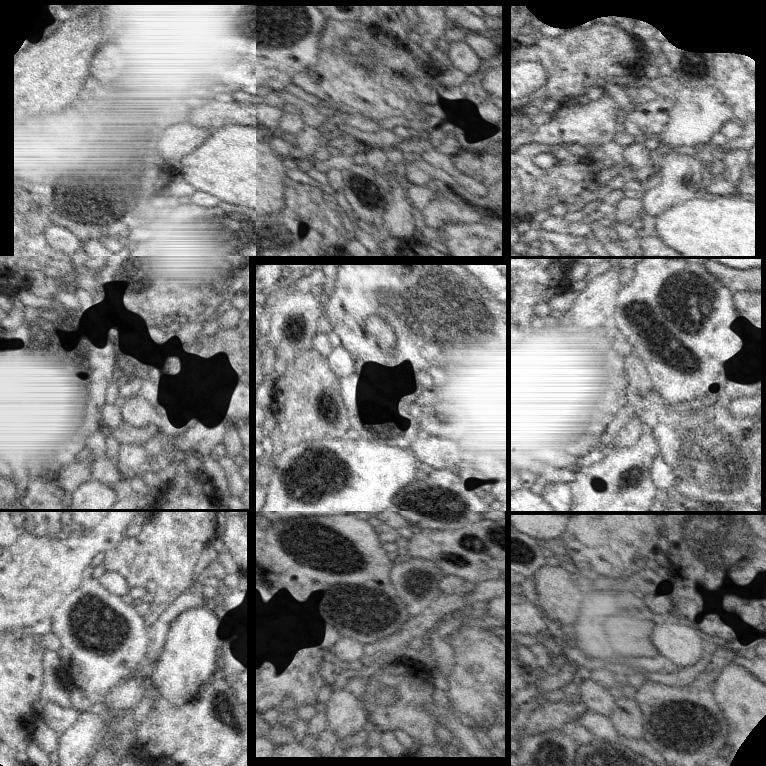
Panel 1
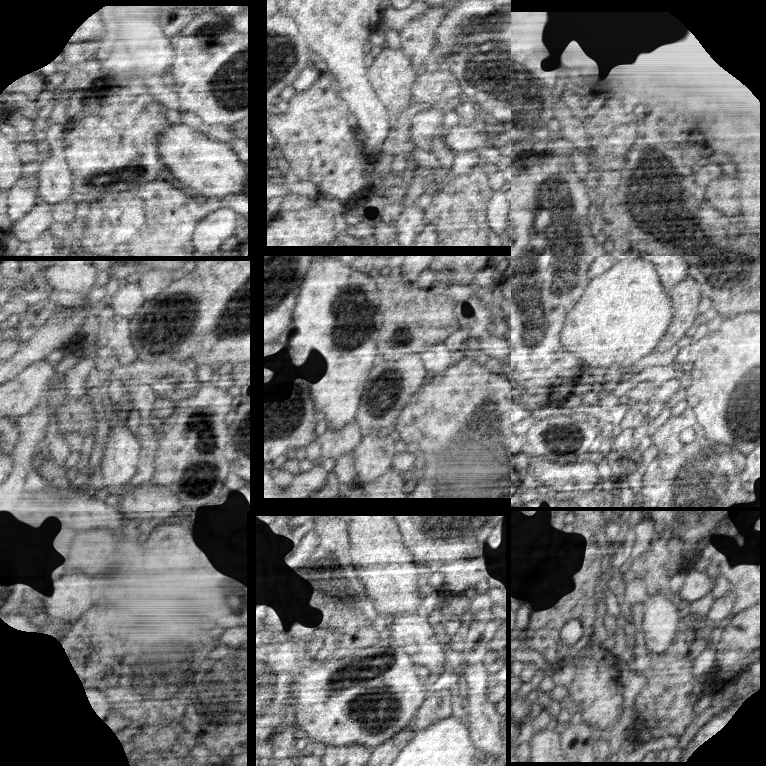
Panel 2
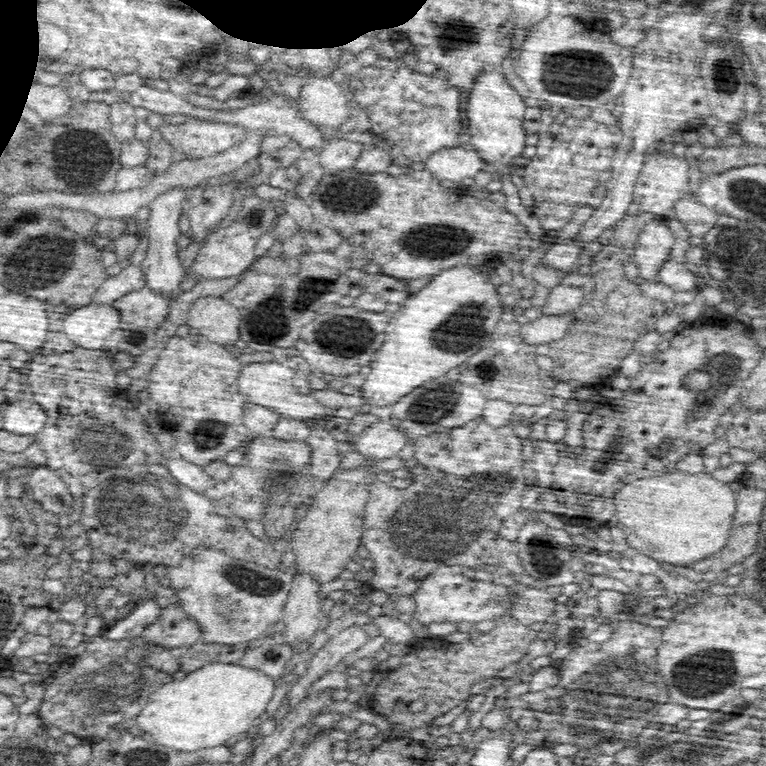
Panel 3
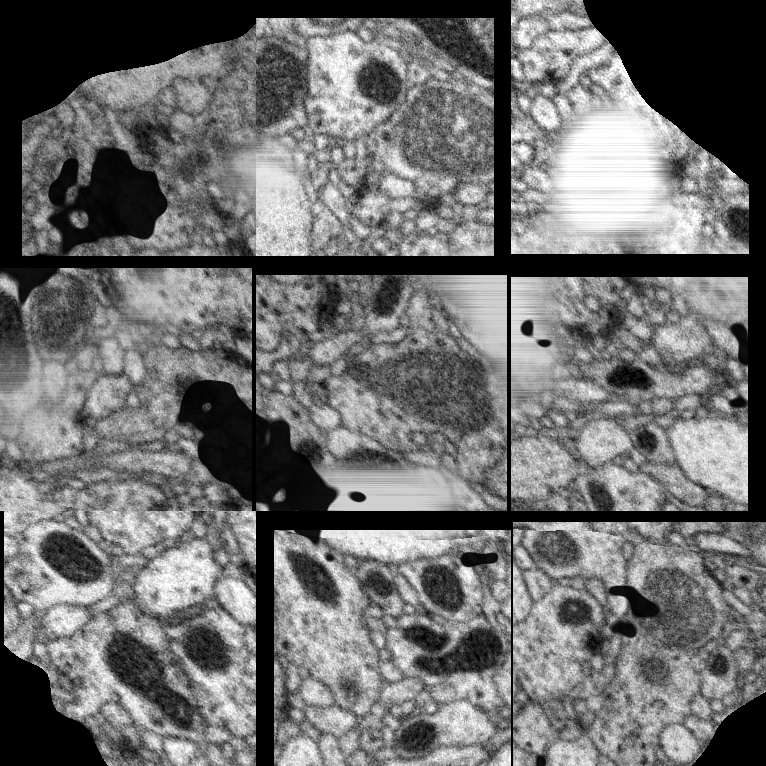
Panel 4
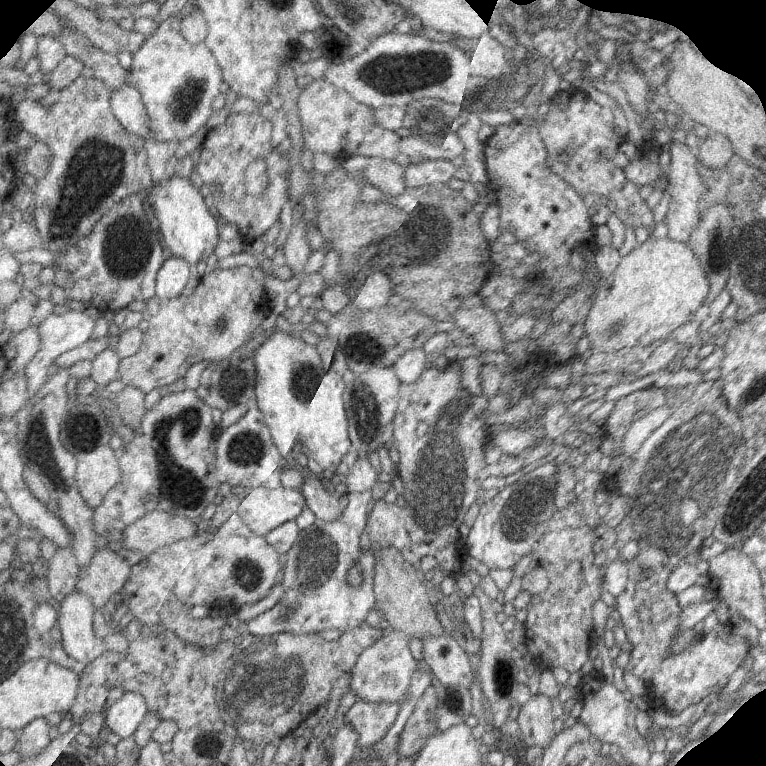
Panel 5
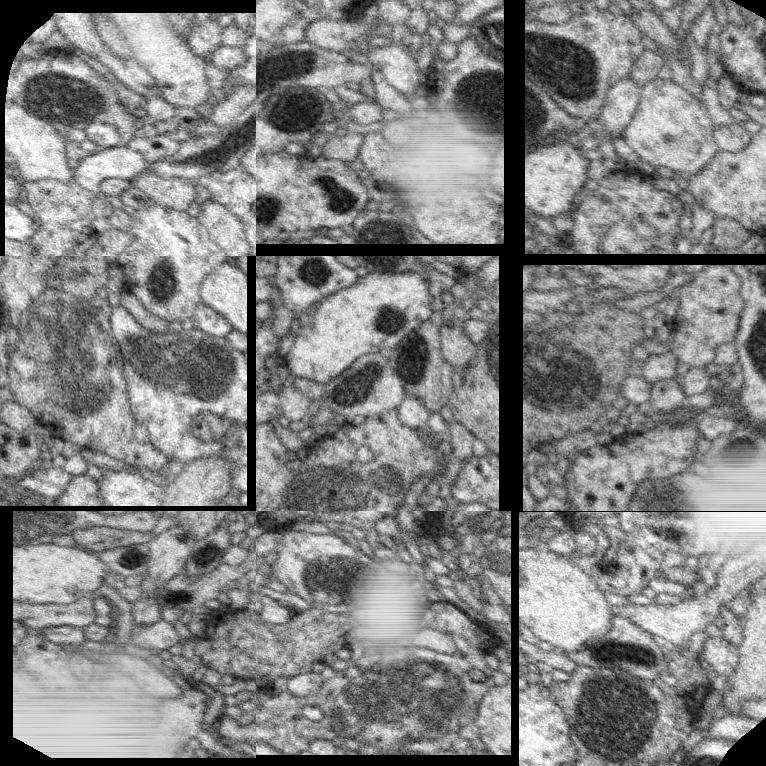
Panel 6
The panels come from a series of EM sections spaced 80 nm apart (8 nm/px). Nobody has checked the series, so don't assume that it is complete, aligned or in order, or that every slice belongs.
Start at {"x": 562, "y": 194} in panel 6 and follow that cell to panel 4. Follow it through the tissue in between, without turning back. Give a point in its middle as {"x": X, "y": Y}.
{"x": 181, "y": 575}

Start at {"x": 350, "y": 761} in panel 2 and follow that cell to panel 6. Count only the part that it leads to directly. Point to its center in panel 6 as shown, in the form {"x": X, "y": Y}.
{"x": 82, "y": 497}

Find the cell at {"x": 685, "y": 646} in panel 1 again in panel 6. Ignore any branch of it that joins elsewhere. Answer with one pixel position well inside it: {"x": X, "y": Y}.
{"x": 122, "y": 163}

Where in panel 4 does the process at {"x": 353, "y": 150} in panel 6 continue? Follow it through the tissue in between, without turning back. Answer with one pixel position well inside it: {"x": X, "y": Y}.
{"x": 405, "y": 688}

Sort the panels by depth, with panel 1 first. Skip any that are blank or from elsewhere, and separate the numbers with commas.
1, 2, 3, 4, 5, 6

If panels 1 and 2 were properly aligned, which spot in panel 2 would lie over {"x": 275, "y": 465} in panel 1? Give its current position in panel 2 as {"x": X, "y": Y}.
{"x": 368, "y": 275}

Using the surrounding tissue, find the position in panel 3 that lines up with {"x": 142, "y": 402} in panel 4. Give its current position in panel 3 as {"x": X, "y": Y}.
{"x": 630, "y": 279}

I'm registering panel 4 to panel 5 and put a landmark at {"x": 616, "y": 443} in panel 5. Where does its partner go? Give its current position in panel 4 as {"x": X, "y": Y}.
{"x": 400, "y": 204}

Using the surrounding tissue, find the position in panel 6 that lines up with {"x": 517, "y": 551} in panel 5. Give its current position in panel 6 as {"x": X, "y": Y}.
{"x": 299, "y": 582}

